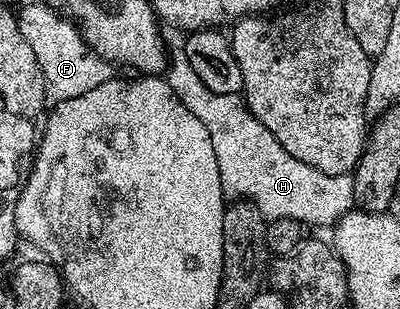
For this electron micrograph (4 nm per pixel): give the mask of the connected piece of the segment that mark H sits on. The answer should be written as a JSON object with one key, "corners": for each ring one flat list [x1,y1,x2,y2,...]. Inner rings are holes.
{"corners":[[165,24,161,28,162,40,167,47,166,80,181,104,190,113,195,114,208,130,212,138,212,149,215,150,216,163,219,166,220,185,223,196,230,201,254,203,268,221,292,219,304,223,308,227,332,227,355,206,355,181,353,174,330,175,305,165,299,158,292,157,286,149,272,136,264,125,261,125,248,109,245,98,240,94,213,93,204,85,189,64,186,51,187,34,181,28]]}

